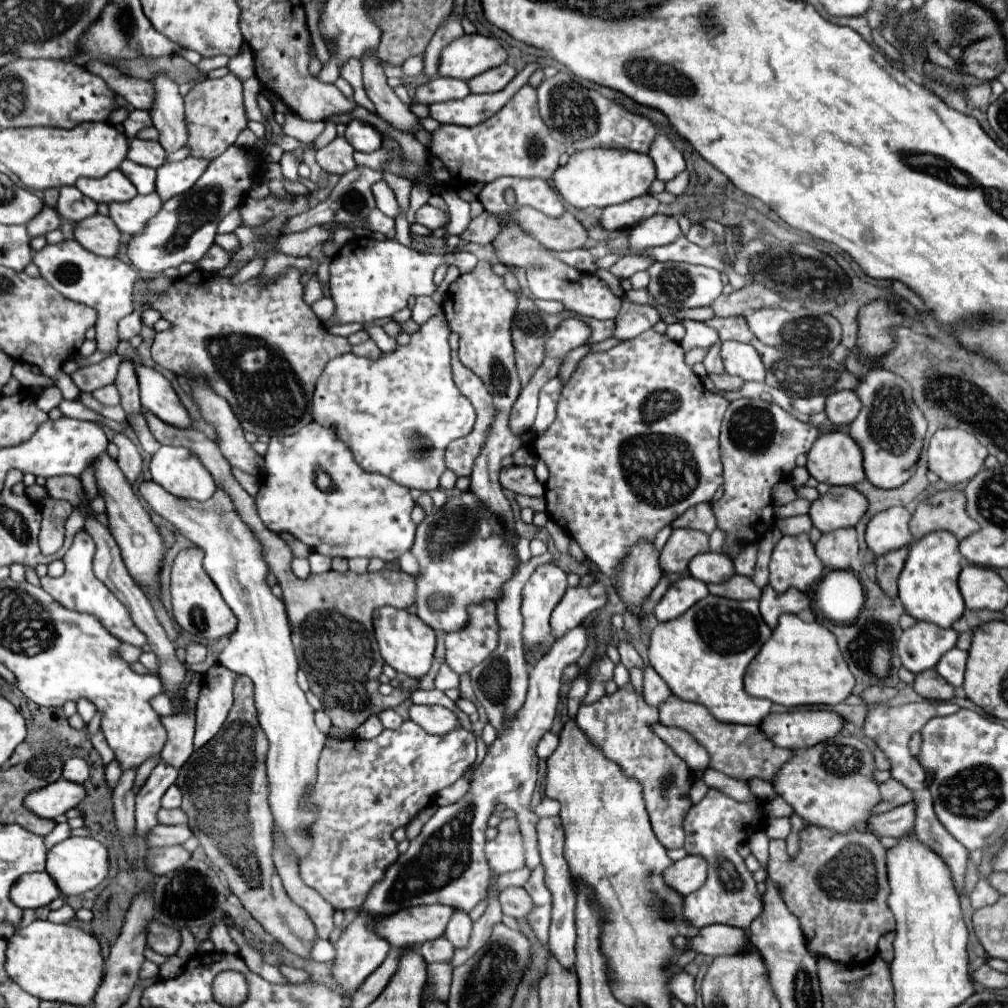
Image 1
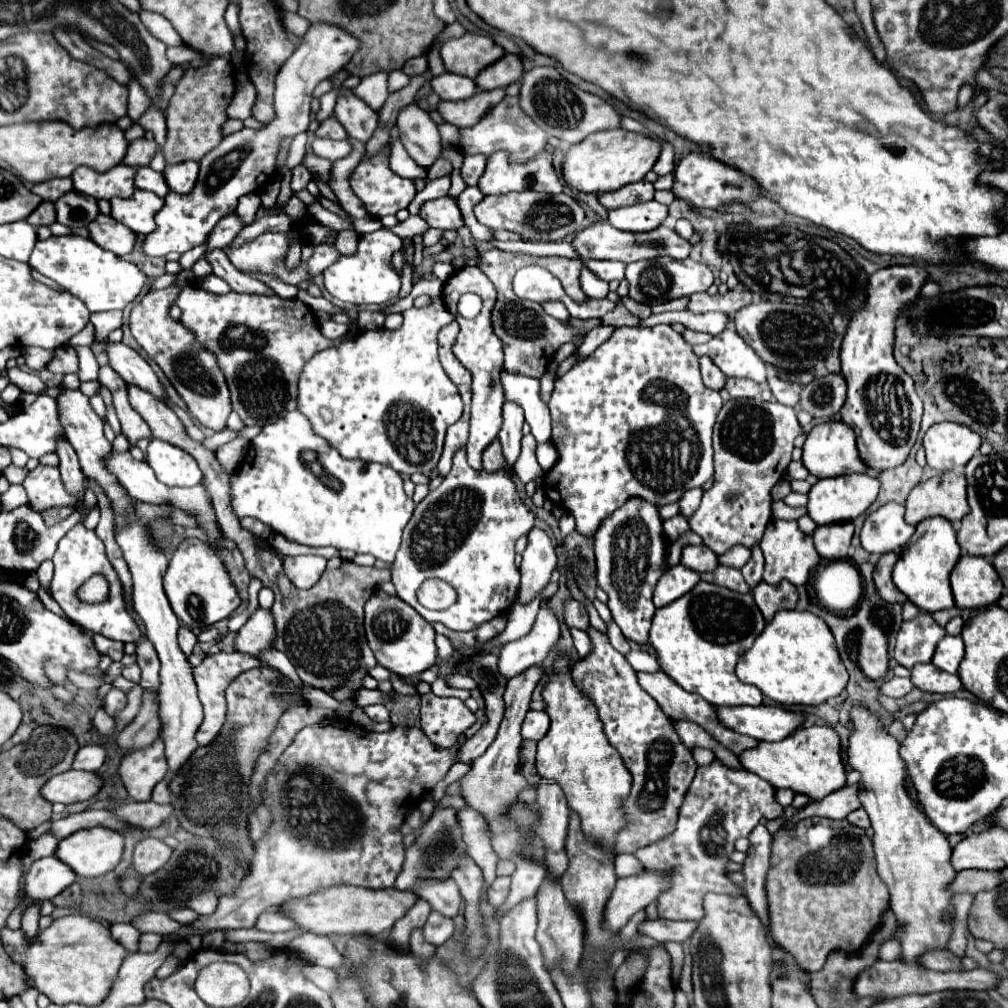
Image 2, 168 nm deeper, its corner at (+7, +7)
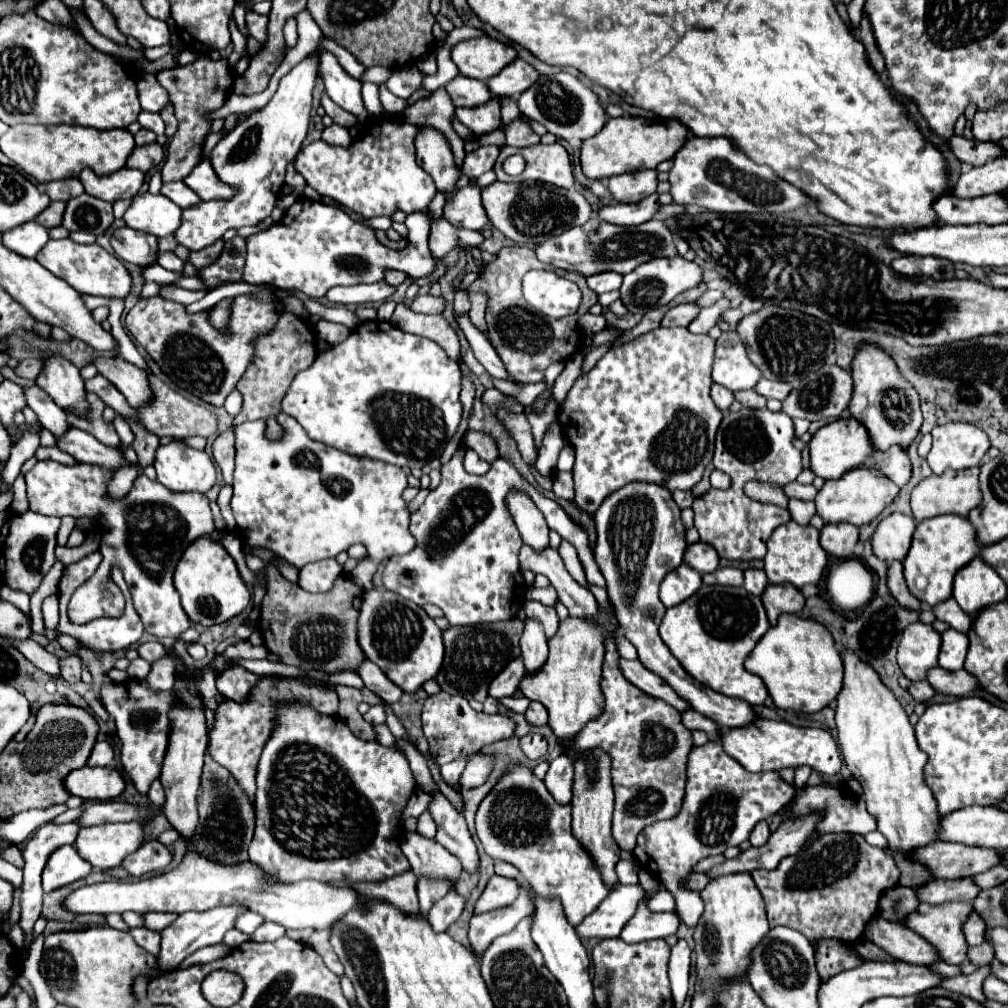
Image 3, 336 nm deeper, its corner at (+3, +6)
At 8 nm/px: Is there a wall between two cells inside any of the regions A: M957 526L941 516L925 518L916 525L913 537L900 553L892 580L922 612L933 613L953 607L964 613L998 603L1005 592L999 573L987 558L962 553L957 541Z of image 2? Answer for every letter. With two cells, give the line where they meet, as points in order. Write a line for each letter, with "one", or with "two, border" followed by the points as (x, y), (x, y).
A: two, border (962, 553), (949, 574), (949, 583), (955, 606)

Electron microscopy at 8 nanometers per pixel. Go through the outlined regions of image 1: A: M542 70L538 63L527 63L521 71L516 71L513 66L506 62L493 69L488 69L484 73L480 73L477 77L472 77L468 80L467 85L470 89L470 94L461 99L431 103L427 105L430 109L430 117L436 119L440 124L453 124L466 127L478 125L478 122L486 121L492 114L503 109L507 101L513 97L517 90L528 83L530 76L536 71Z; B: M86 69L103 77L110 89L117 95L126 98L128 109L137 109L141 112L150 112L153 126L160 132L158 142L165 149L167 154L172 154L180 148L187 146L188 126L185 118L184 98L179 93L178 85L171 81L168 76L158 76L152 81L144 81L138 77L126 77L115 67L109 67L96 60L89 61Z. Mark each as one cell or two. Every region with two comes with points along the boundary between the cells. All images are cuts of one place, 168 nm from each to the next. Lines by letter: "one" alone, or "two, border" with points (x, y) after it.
A: two, border (517, 71), (503, 88), (495, 92), (470, 94)
B: two, border (152, 81), (155, 90), (155, 101), (150, 112)

